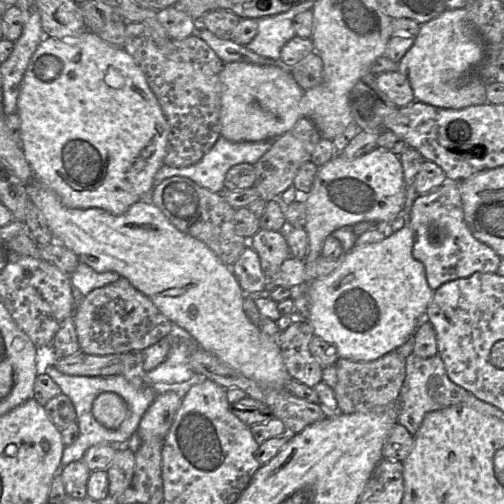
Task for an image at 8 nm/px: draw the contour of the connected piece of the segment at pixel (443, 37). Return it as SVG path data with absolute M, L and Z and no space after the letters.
M466 8L446 9L438 17L421 24L414 43L398 64L398 72L409 81L416 101L450 109L464 109L487 103L487 84L480 77L477 67L484 56L484 44L469 21Z

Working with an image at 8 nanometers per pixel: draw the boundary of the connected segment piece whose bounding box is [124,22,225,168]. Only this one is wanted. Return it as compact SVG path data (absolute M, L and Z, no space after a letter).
M143 23L125 25L124 50L132 56L155 94L168 123L164 165L183 168L193 165L210 151L220 134L219 75L225 63L198 35L158 46Z

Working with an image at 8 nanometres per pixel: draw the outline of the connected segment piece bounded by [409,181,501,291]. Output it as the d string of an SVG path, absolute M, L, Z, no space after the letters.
M446 181L438 189L418 196L409 215L409 224L415 234L413 256L424 265L428 285L433 291L446 282L470 277L476 272L497 272L501 257L491 247L477 240L470 231L465 221L459 183Z

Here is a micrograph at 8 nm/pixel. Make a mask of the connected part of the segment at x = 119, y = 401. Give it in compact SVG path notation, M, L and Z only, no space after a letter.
M114 392L101 393L92 404L94 418L108 429L117 429L128 414L124 399Z

